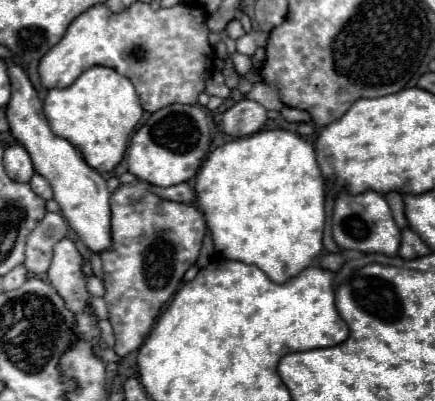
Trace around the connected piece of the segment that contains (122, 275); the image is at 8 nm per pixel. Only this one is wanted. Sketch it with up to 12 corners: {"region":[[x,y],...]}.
{"region":[[142,180],[100,256],[116,352],[140,348],[196,262],[204,218]]}

